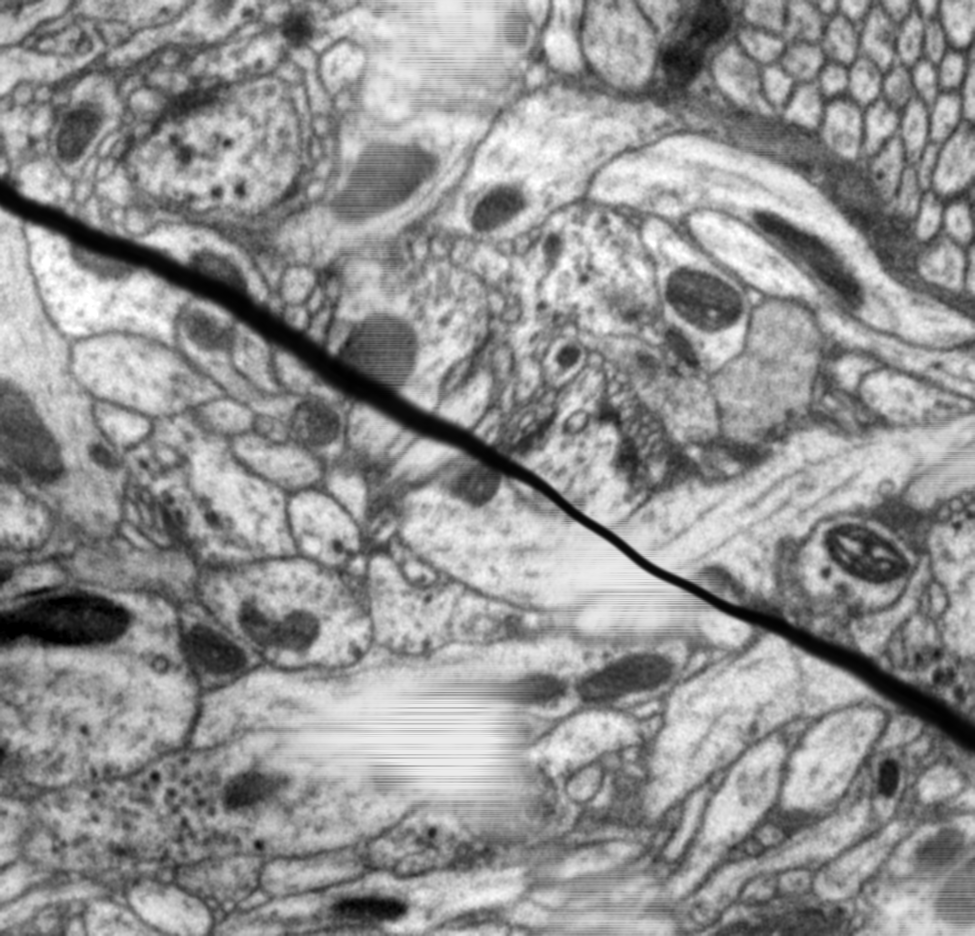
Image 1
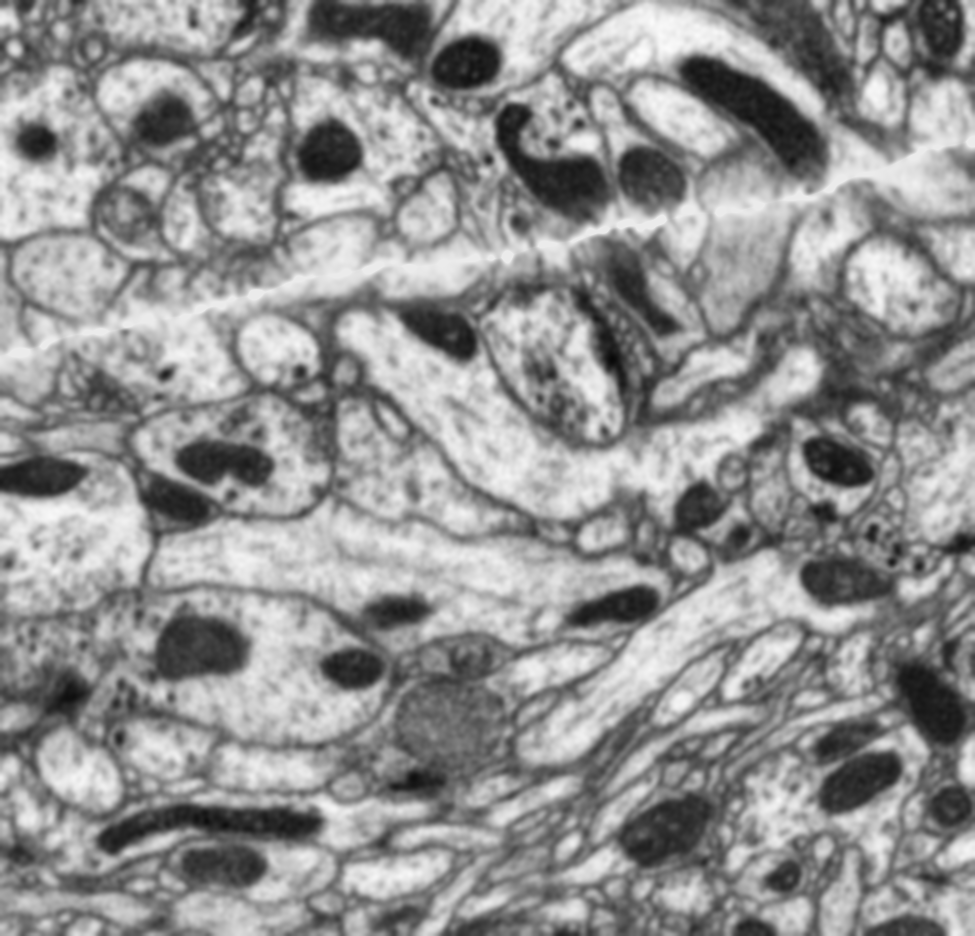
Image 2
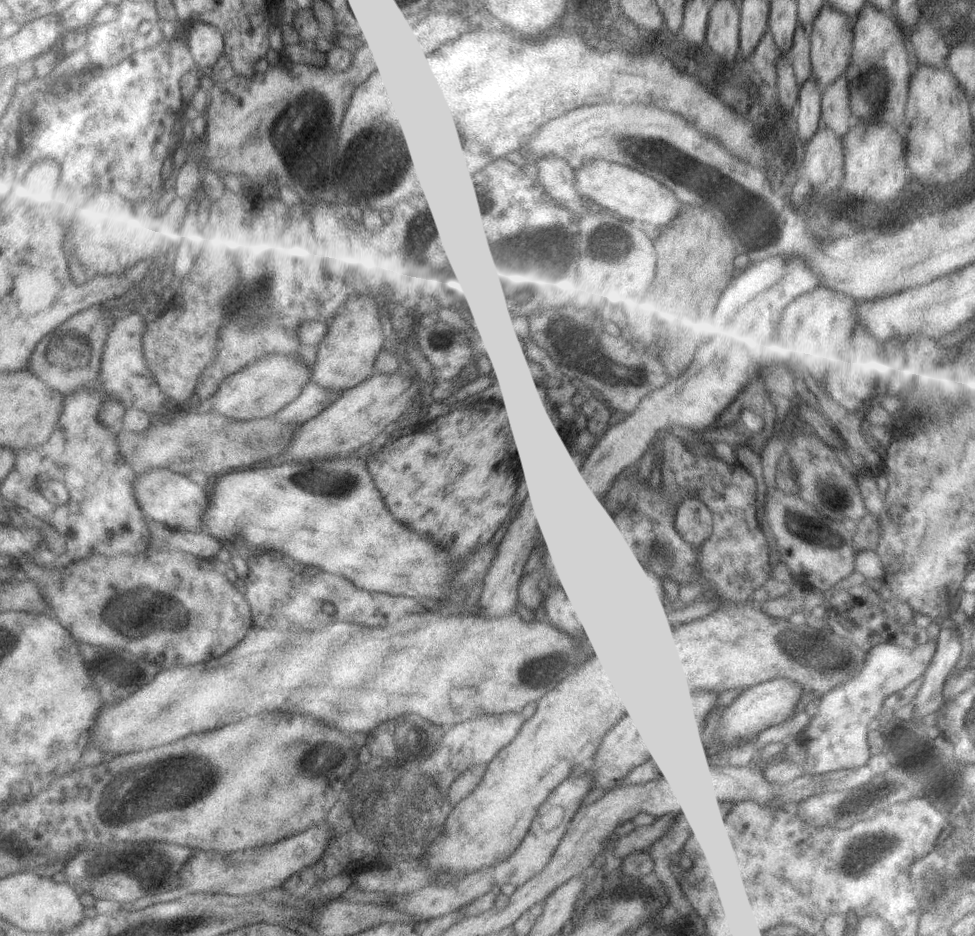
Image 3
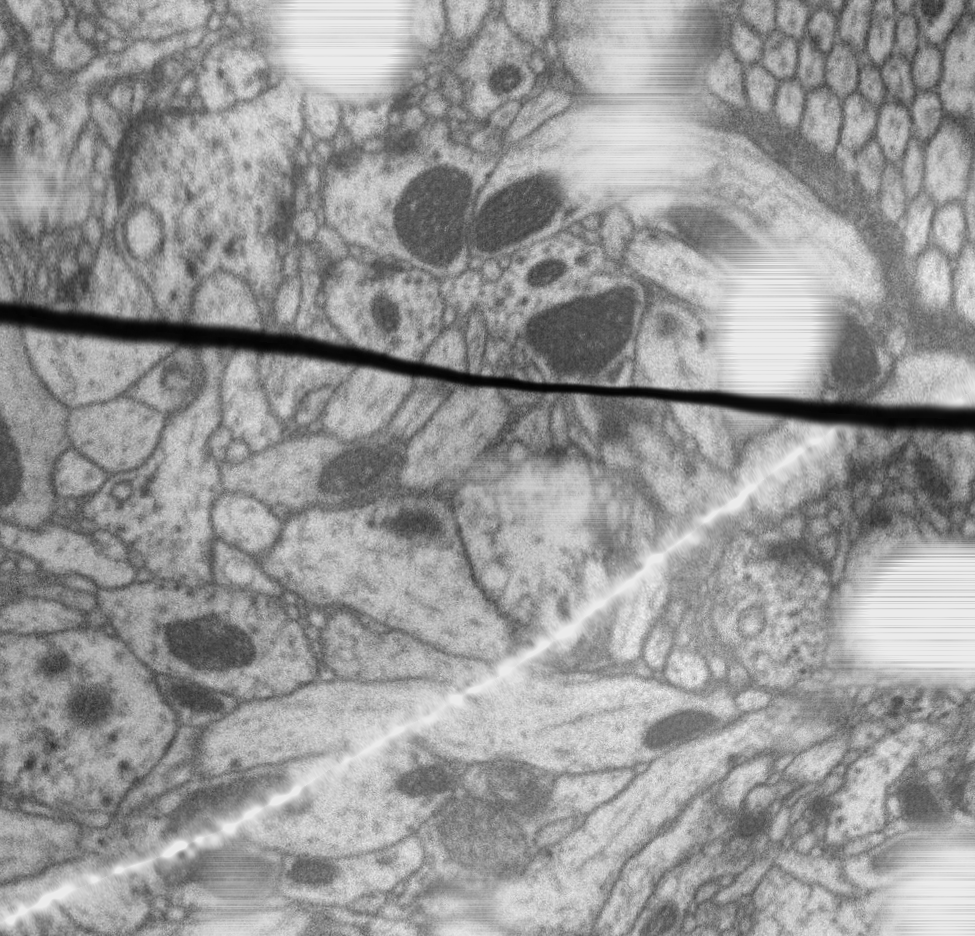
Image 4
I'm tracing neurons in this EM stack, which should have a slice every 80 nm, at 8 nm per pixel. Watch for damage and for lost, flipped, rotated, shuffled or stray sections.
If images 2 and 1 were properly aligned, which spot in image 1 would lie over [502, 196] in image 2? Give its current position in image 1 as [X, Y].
[545, 331]

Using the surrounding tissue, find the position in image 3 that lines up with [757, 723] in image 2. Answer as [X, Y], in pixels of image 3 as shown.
[740, 790]

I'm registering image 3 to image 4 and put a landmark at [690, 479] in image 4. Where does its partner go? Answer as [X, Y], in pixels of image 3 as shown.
[640, 379]

